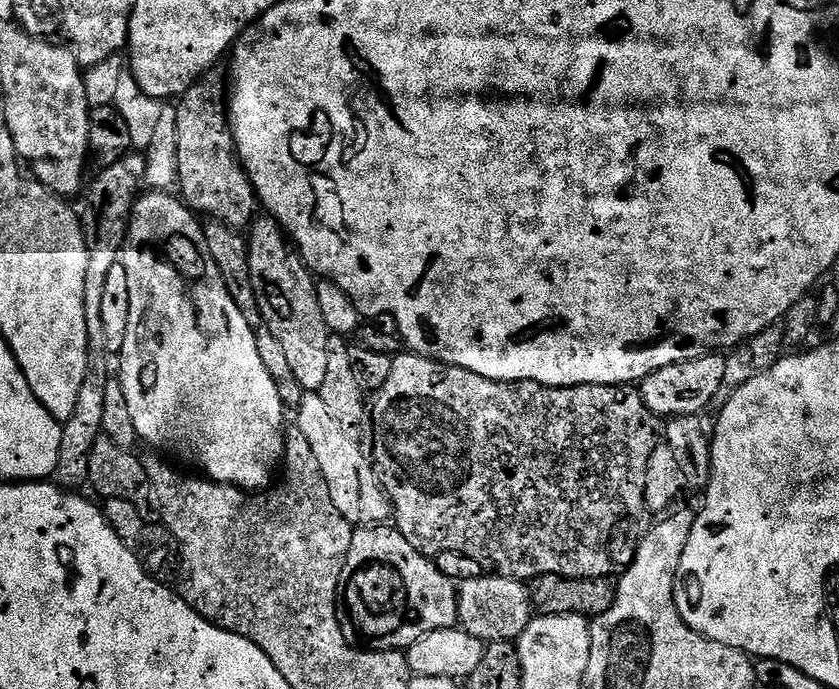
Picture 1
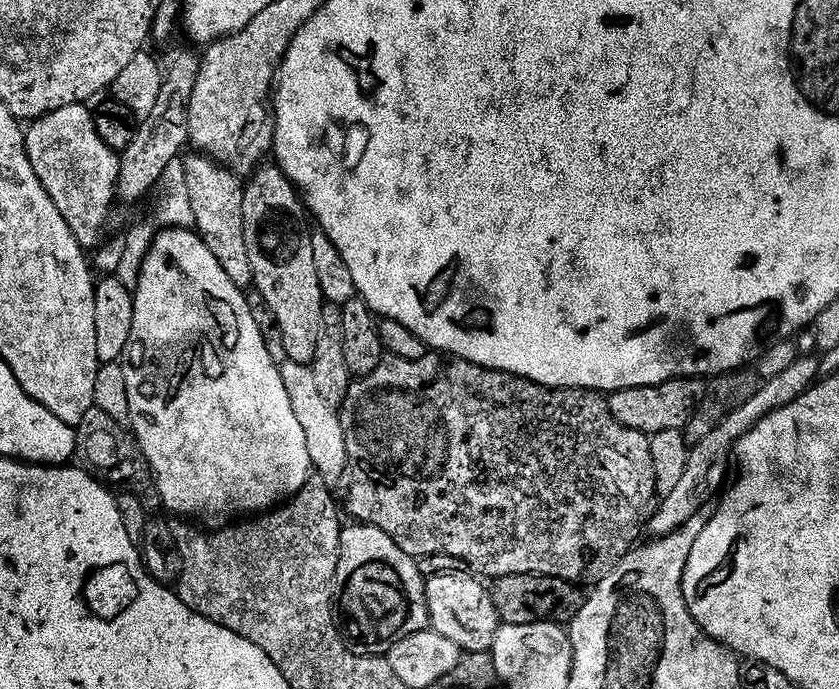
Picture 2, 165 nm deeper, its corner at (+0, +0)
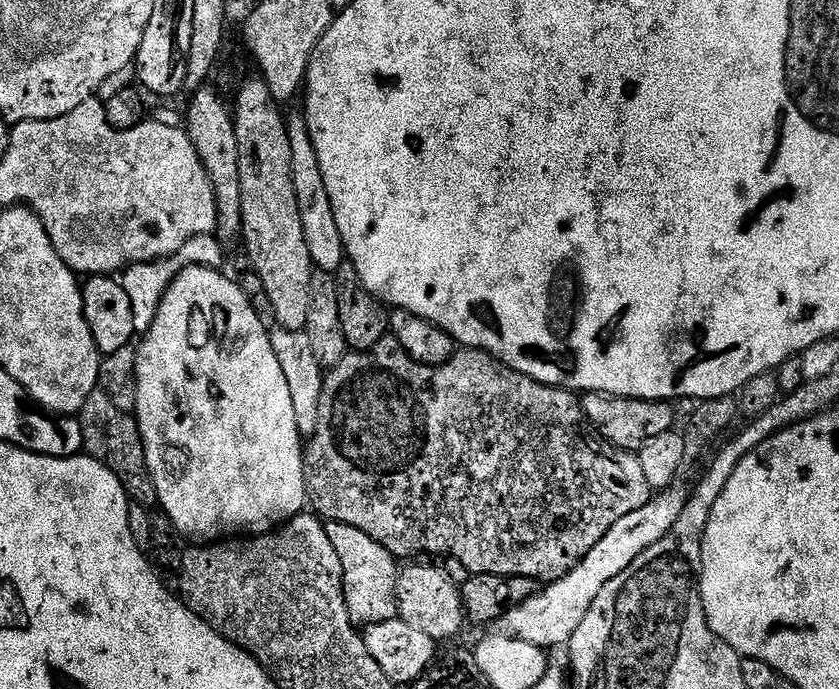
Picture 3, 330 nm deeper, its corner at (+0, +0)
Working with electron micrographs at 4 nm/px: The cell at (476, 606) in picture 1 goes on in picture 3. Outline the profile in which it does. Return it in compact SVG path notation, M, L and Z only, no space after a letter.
M431 563L416 564L401 571L396 583L396 610L399 619L416 627L422 634L430 634L430 638L437 642L454 639L466 625L461 585L446 578L446 574Z

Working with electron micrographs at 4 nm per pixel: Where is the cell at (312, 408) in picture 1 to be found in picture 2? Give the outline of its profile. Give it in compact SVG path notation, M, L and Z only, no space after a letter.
M289 360L283 361L280 373L297 421L301 423L302 430L305 431L306 448L310 453L313 467L328 487L335 487L335 483L339 478L341 480L348 468L345 432L342 430L339 411L332 408L319 393L313 370L309 365L294 363Z

